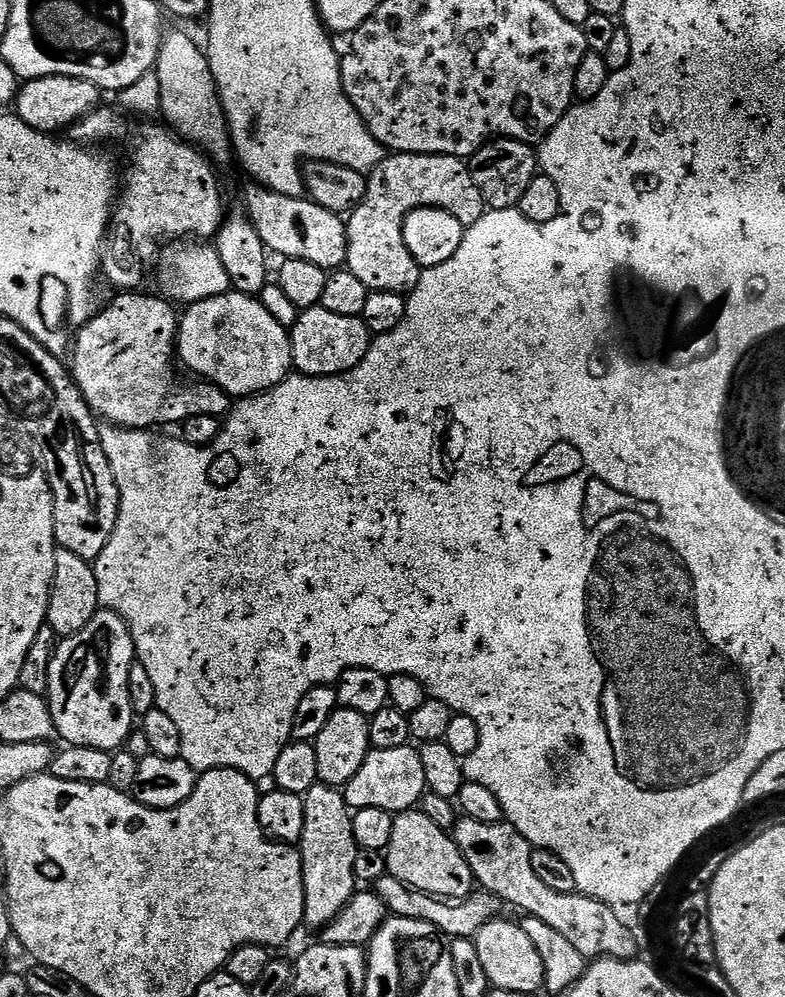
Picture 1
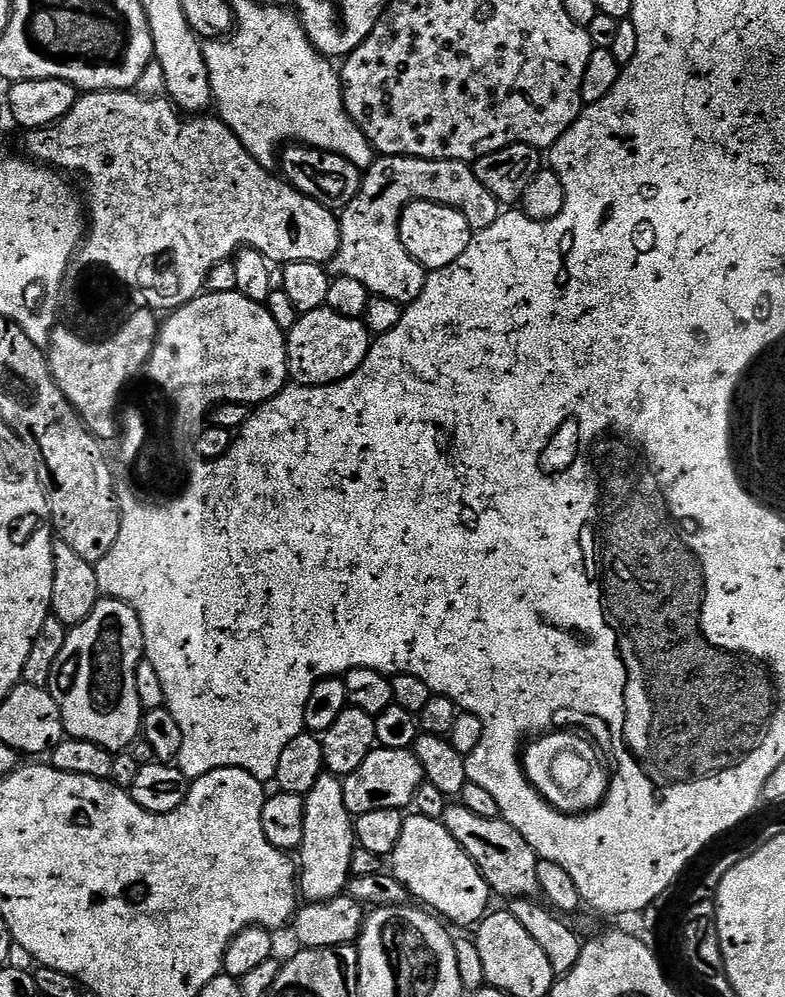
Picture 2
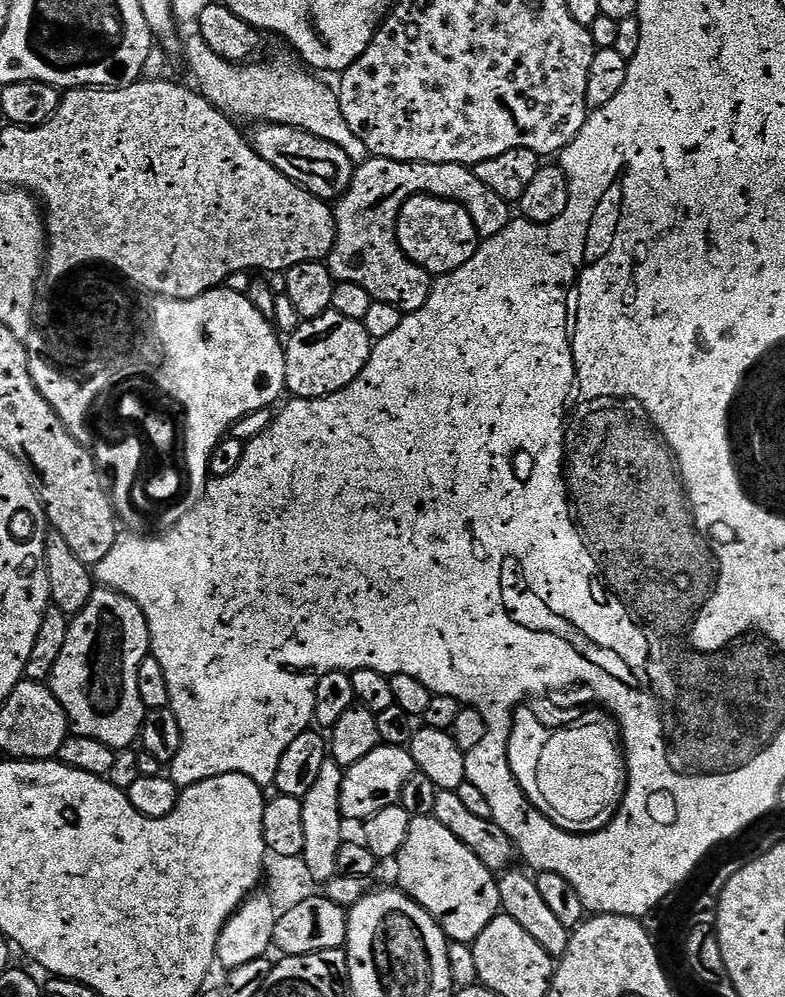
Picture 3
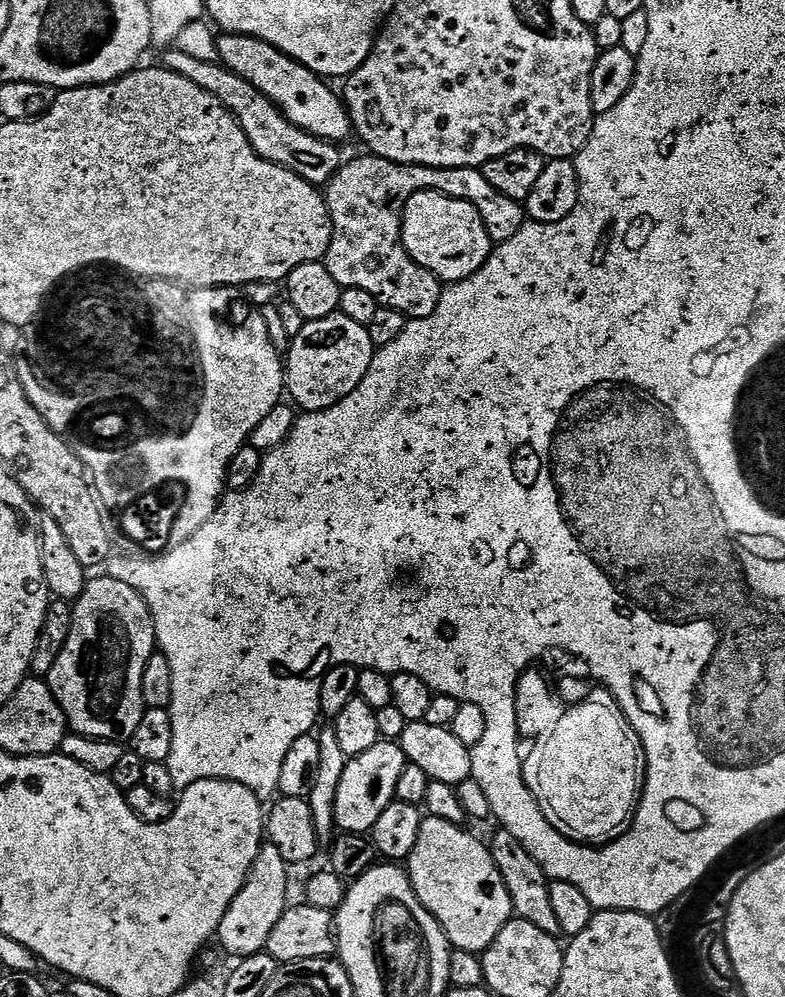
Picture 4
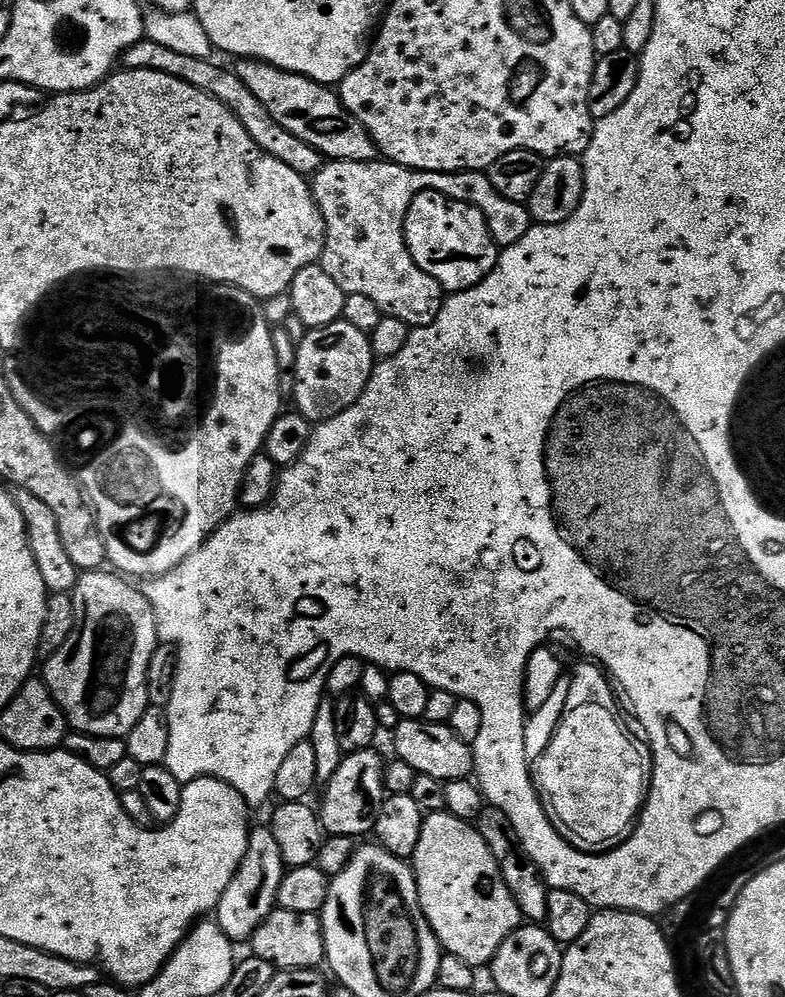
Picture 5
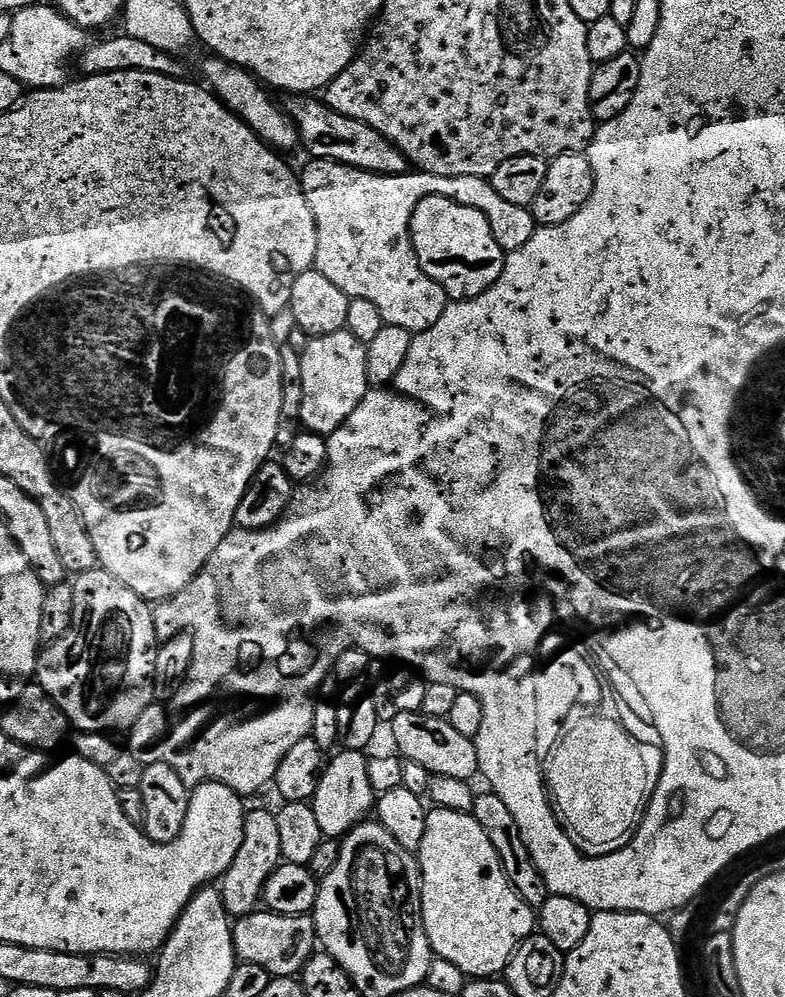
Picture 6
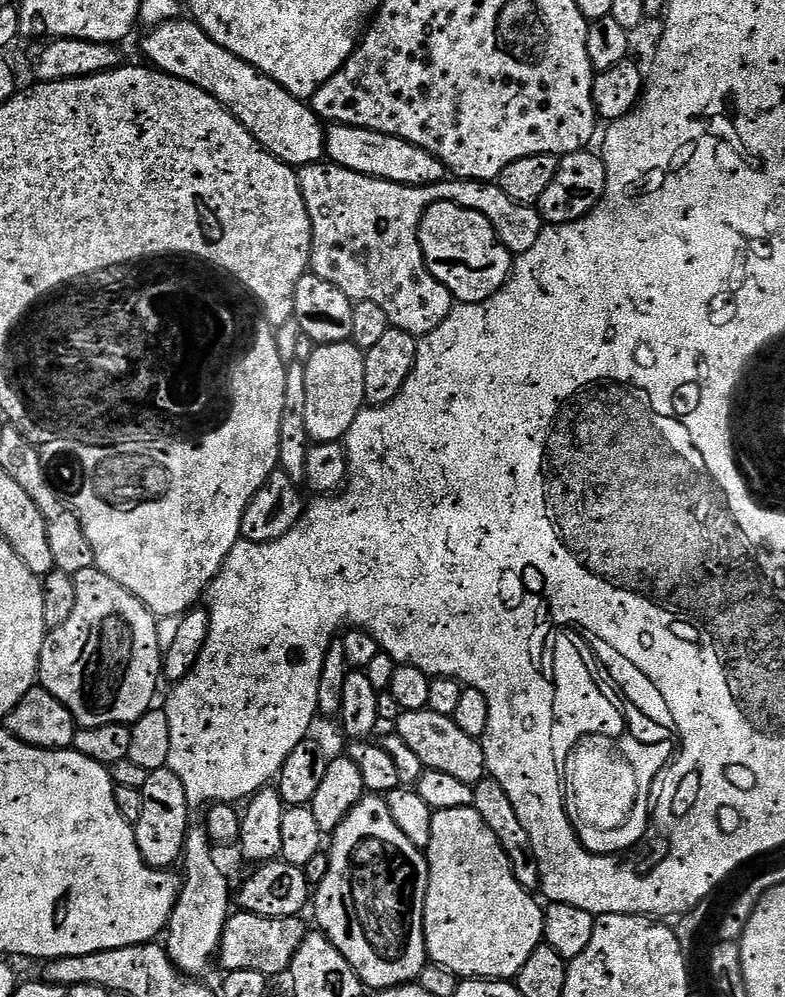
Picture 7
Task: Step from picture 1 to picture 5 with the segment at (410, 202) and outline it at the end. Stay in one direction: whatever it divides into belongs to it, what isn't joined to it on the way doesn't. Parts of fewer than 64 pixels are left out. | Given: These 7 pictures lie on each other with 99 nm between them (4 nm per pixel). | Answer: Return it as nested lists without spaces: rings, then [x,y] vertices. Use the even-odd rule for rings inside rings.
[[[383,158],[328,160],[311,177],[310,187],[324,219],[324,252],[318,261],[320,267],[326,270],[326,274],[330,274],[330,278],[334,278],[334,282],[338,282],[338,286],[342,286],[347,295],[362,294],[371,298],[374,306],[378,306],[384,316],[393,316],[406,322],[409,329],[430,326],[430,322],[438,318],[438,310],[446,299],[445,293],[438,290],[438,285],[430,278],[430,274],[416,265],[404,241],[404,219],[410,202],[414,202],[418,193],[440,192],[477,208],[488,220],[490,234],[496,239],[496,247],[501,250],[526,238],[526,234],[534,226],[527,207],[518,202],[510,202],[510,198],[502,198],[502,194],[494,190],[490,178],[484,172],[414,172]]]

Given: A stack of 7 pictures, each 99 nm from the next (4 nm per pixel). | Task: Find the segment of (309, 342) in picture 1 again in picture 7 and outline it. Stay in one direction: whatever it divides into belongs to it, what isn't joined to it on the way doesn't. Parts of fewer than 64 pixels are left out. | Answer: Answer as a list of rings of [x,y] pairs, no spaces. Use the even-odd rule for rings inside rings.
[[[346,340],[337,344],[317,344],[309,360],[303,363],[306,370],[304,417],[309,441],[317,444],[340,442],[350,426],[354,426],[354,418],[358,418],[366,404],[364,353],[365,349]]]

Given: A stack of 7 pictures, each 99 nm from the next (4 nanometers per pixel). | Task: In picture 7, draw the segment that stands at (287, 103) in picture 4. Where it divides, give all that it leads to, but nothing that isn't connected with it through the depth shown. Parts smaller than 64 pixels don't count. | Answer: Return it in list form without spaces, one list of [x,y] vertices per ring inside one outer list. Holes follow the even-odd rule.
[[[329,123],[324,134],[324,150],[327,159],[333,164],[354,170],[358,174],[366,174],[370,178],[398,182],[402,186],[430,186],[446,179],[445,166],[434,154],[378,130]]]

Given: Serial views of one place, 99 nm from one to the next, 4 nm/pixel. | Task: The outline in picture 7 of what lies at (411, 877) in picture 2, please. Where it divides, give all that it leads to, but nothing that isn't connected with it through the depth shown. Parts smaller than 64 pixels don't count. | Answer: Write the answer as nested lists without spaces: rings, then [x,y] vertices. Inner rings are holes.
[[[475,808],[433,811],[430,822],[428,858],[428,893],[424,907],[424,945],[428,960],[466,980],[515,981],[526,966],[526,958],[541,947],[544,939],[544,908],[533,893],[518,882],[506,858],[506,850],[494,838],[490,826],[482,822]]]

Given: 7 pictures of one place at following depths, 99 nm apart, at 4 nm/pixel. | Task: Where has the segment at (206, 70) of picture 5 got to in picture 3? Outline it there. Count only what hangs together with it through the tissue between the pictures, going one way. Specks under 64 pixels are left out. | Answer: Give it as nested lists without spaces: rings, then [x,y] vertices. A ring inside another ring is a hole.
[[[262,124],[255,130],[256,153],[270,162],[274,170],[286,174],[286,178],[305,188],[311,196],[317,196],[325,202],[335,202],[346,194],[357,169],[346,150],[334,146],[334,142],[326,142],[326,138],[318,138],[300,128],[285,124]]]

